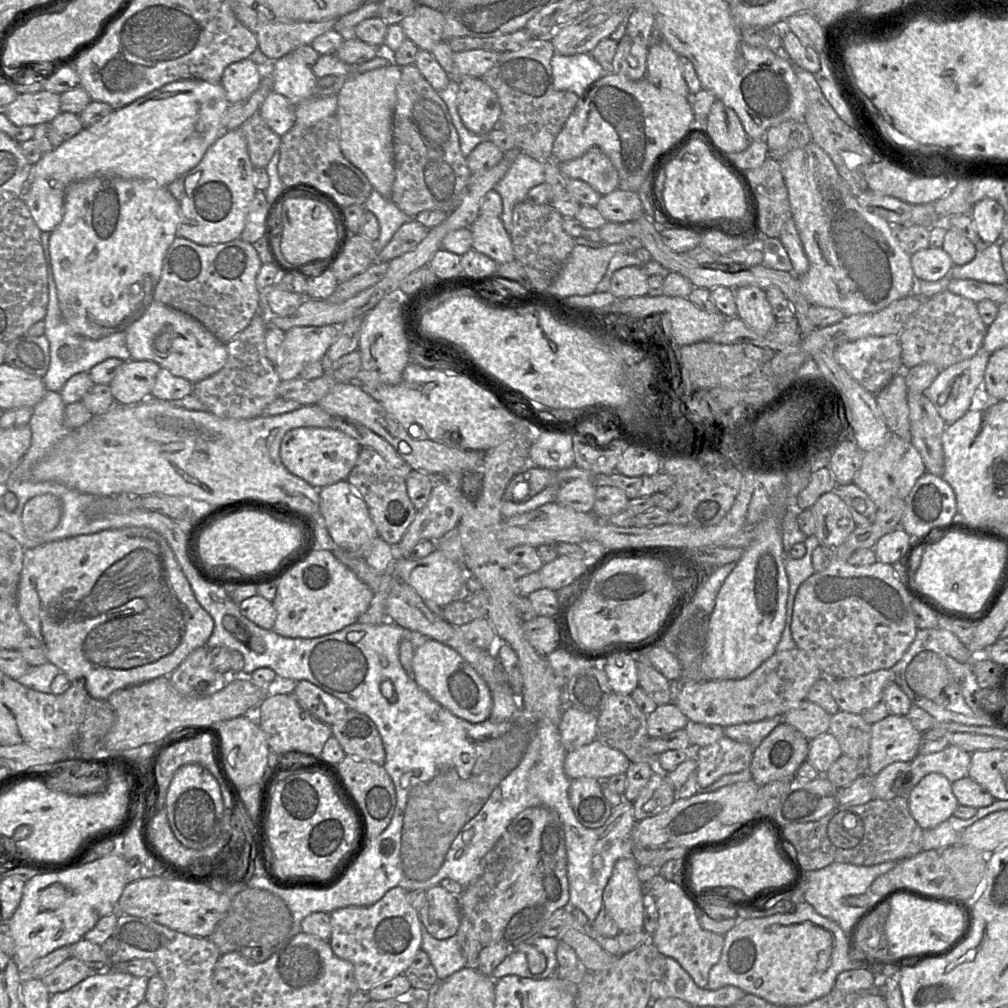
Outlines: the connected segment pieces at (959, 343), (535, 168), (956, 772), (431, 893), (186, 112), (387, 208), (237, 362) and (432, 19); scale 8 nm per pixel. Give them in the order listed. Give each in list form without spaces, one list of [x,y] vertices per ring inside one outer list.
[[[948,290],[940,292],[910,315],[898,335],[903,371],[923,363],[932,363],[944,369],[971,358],[982,347],[986,331],[977,303]]]
[[[520,152],[505,176],[496,184],[503,210],[500,220],[507,233],[512,233],[512,212],[516,204],[526,201],[529,190],[545,182],[545,161]]]
[[[948,745],[943,750],[931,754],[918,754],[910,762],[910,779],[905,784],[904,788],[899,789],[898,791],[903,791],[903,796],[907,797],[909,792],[920,782],[924,776],[928,775],[929,773],[939,773],[953,783],[968,776],[970,763],[971,753],[968,753],[967,751],[955,745]]]
[[[440,885],[432,886],[426,890],[418,915],[432,937],[438,940],[450,938],[457,934],[460,924],[459,897]]]
[[[188,79],[168,83],[131,104],[114,110],[92,126],[84,127],[55,150],[44,153],[37,163],[32,164],[27,188],[37,179],[45,179],[55,189],[67,189],[74,182],[98,176],[138,179],[167,187],[194,168],[202,160],[207,149],[229,131],[223,126],[223,115],[230,104],[220,82]]]
[[[374,189],[363,207],[365,211],[373,213],[378,221],[380,234],[373,242],[378,250],[385,247],[396,231],[410,219],[396,204]]]
[[[256,313],[249,325],[225,344],[228,357],[223,368],[193,384],[192,395],[206,406],[208,412],[223,419],[252,419],[260,416],[265,407],[278,397],[281,380],[266,357],[267,330],[268,318]]]
[[[418,5],[399,25],[420,50],[432,52],[436,44],[444,41],[444,15],[427,6]]]

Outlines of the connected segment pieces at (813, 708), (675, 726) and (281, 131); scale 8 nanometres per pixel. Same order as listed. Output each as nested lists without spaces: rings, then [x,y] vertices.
[[[803,700],[783,716],[783,721],[796,728],[806,739],[813,740],[829,732],[831,717],[819,705]]]
[[[671,702],[658,705],[657,708],[648,715],[647,731],[651,738],[660,737],[676,730],[684,729],[689,722],[688,717],[675,703]]]
[[[271,91],[260,106],[259,114],[277,135],[283,136],[295,124],[295,107],[285,96]]]

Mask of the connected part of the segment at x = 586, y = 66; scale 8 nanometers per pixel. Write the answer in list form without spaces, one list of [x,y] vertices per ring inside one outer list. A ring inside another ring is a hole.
[[[555,53],[551,59],[552,82],[558,91],[570,91],[579,97],[584,95],[586,89],[595,81],[602,78],[603,67],[591,54],[561,55]]]

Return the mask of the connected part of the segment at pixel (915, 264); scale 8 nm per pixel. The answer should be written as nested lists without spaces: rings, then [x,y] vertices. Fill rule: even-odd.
[[[928,247],[911,255],[911,266],[917,279],[935,282],[947,275],[954,263],[942,247]]]

